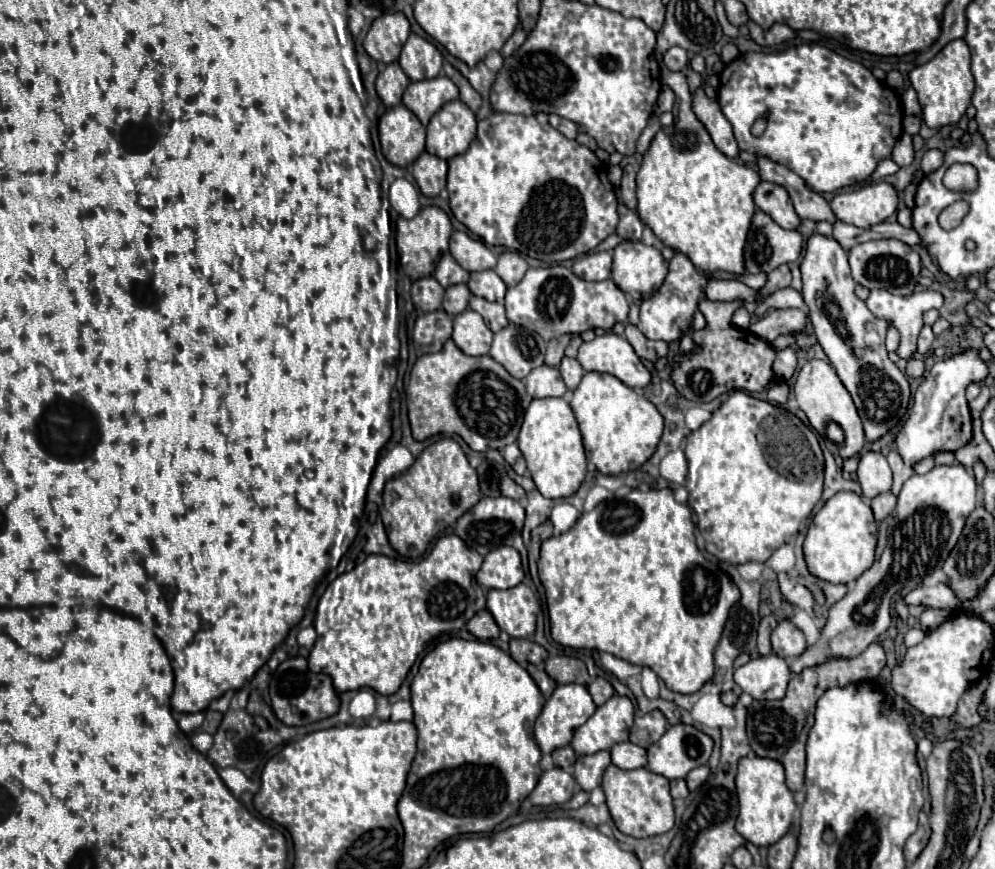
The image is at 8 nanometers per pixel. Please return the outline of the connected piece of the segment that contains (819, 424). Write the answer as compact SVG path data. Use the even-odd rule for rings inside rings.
M808 360L802 370L798 372L798 378L796 378L796 384L794 384L794 394L796 394L796 400L798 400L798 406L806 412L810 424L820 432L824 434L824 428L826 428L826 422L836 422L840 426L840 430L844 432L844 440L836 446L834 442L826 440L826 446L828 450L834 454L834 456L842 456L844 460L846 458L852 458L856 454L860 454L860 450L866 446L866 438L864 438L864 430L862 430L862 420L856 412L856 406L852 402L852 396L850 392L846 390L846 386L840 382L836 370L830 366L830 362L826 360Z

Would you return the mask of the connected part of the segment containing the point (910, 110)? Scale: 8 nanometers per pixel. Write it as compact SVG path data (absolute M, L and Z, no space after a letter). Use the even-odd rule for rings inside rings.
M906 90L906 94L904 94L904 108L906 108L906 114L910 114L910 116L920 116L922 114L914 90Z

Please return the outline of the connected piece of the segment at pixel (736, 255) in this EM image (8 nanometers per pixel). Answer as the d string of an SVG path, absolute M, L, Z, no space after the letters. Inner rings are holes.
M672 78L670 86L676 92L676 118L672 126L654 136L644 154L636 176L638 216L664 244L686 254L696 268L744 274L742 250L756 212L752 194L760 184L760 176L754 168L730 160L714 146L692 110L686 80Z

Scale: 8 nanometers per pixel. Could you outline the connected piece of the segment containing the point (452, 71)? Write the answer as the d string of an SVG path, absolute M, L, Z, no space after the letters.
M444 62L444 74L458 86L458 90L460 90L460 100L462 100L470 110L478 112L478 108L482 106L482 98L480 98L480 94L470 86L470 82L468 82L450 62Z

